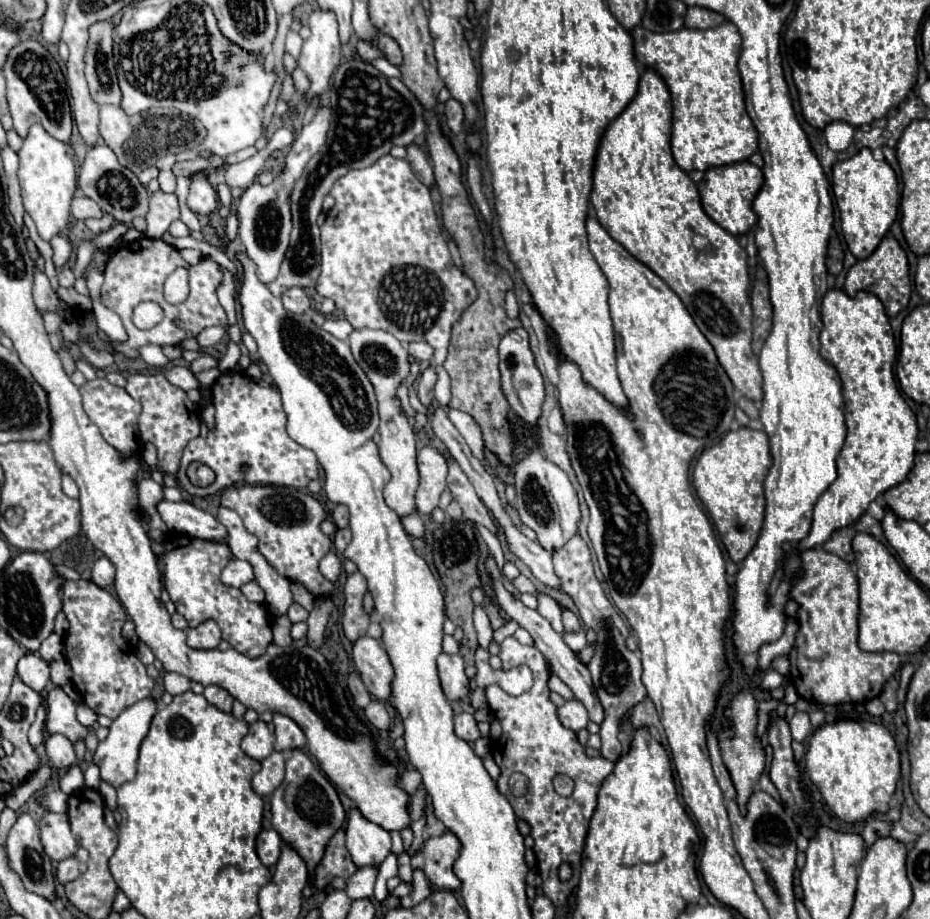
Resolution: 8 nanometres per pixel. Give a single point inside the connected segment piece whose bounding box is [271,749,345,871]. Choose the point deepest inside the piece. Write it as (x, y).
(306, 810)

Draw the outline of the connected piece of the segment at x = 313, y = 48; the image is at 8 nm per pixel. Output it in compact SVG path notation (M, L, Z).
M315 9L309 17L309 29L311 37L303 43L299 55L299 65L311 81L307 99L321 95L329 87L329 79L341 63L341 41L333 11Z

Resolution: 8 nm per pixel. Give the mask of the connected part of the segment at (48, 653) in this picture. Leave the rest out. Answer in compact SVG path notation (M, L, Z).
M49 635L39 649L39 655L45 661L55 661L55 659L63 659L63 639L59 635Z

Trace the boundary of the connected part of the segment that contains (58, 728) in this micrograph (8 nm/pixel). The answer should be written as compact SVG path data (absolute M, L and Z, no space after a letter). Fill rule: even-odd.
M61 687L51 689L47 695L47 731L63 733L69 741L77 741L87 735L87 729L75 719L75 703Z

